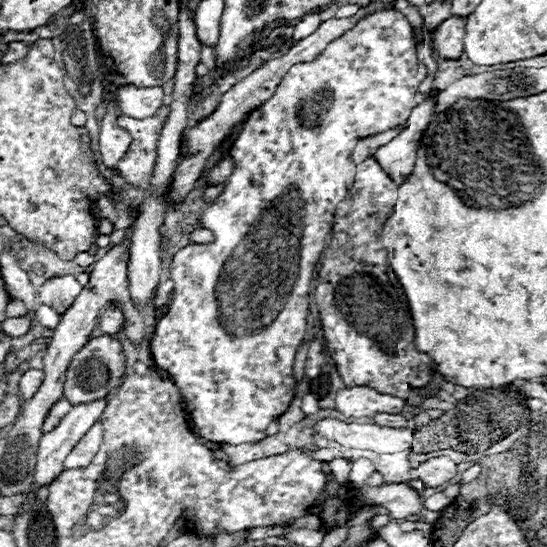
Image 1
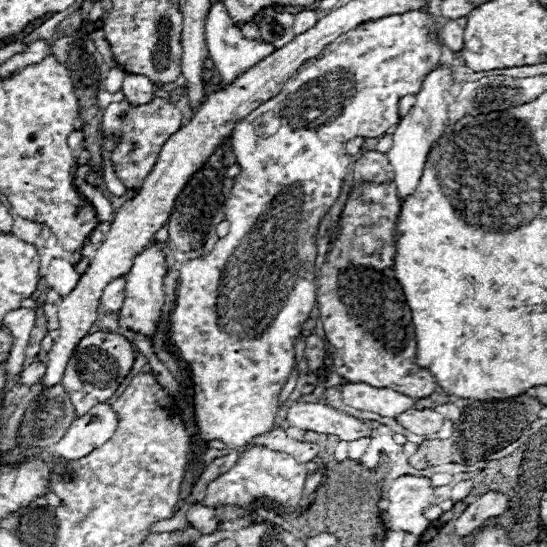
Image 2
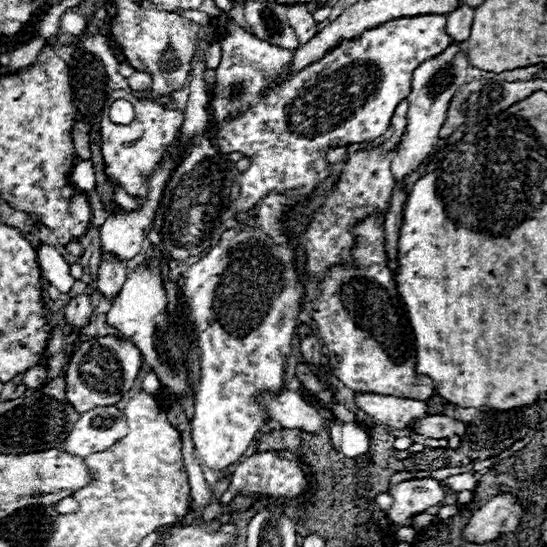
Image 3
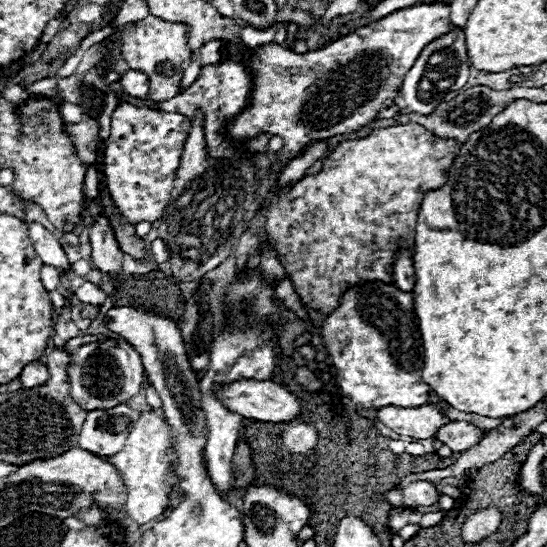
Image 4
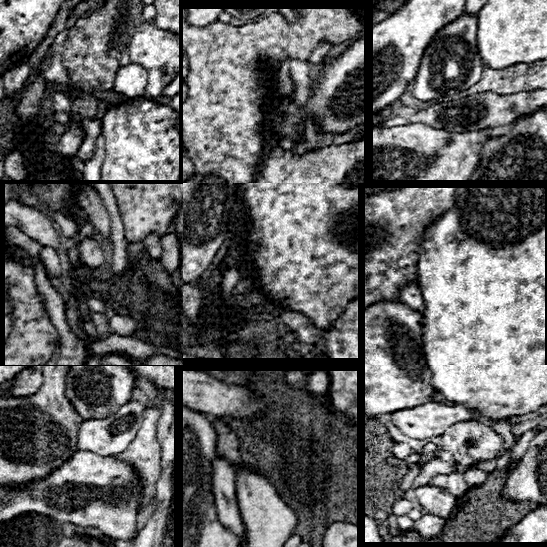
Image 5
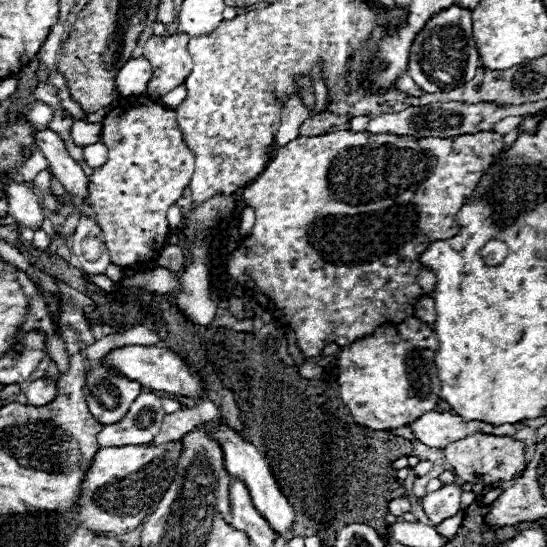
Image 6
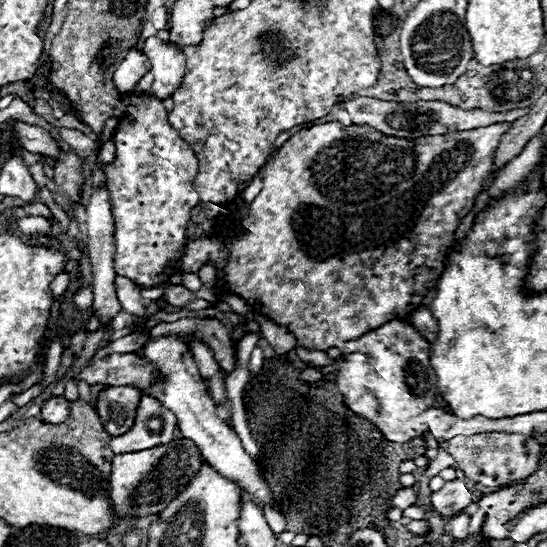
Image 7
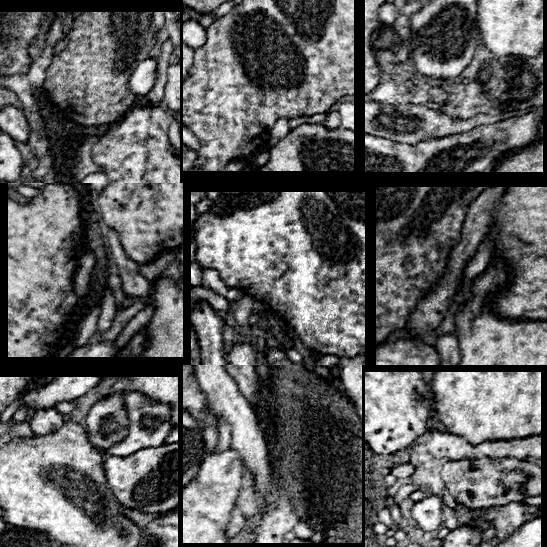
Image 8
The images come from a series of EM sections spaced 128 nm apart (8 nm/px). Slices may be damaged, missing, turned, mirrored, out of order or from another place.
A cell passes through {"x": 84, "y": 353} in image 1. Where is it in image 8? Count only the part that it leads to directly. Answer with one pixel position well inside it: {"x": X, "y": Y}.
{"x": 107, "y": 424}

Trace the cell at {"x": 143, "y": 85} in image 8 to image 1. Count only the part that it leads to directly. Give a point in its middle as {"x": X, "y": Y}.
{"x": 137, "y": 102}

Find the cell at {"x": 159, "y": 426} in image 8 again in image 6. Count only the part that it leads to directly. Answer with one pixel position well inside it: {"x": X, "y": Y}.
{"x": 144, "y": 421}

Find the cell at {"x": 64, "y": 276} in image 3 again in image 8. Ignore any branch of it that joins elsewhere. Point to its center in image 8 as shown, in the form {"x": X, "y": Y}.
{"x": 0, "y": 161}

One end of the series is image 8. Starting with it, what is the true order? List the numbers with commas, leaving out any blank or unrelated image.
8, 7, 6, 5, 4, 3, 2, 1

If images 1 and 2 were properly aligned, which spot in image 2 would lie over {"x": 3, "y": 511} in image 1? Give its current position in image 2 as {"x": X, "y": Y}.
{"x": 3, "y": 504}

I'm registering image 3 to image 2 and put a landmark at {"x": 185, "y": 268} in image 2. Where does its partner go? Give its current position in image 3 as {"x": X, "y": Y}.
{"x": 180, "y": 258}

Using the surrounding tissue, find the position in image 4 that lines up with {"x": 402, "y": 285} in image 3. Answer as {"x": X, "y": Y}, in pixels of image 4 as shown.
{"x": 408, "y": 283}

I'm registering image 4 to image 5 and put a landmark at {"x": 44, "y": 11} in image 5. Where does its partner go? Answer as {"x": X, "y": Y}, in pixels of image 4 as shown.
{"x": 48, "y": 13}

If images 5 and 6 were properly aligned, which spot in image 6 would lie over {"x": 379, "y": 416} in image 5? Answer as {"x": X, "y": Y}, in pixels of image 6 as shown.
{"x": 380, "y": 421}

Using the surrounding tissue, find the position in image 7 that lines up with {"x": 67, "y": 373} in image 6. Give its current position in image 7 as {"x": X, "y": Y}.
{"x": 73, "y": 378}

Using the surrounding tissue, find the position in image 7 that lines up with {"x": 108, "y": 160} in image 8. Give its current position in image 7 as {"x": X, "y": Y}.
{"x": 118, "y": 162}

